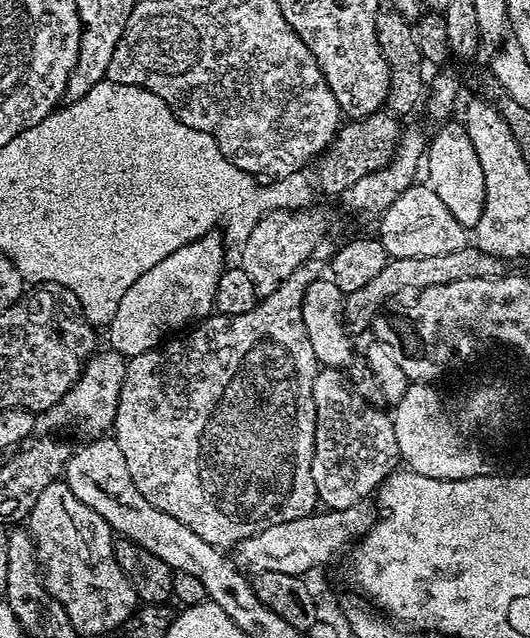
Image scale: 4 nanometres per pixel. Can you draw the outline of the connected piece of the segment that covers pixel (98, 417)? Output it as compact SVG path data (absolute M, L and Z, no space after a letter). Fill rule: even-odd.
M110 349L100 350L91 356L79 374L79 380L72 385L59 401L38 416L37 423L44 432L76 431L82 438L92 441L106 436L114 428L115 414L119 404L119 394L123 378L127 372L127 363L120 352Z

